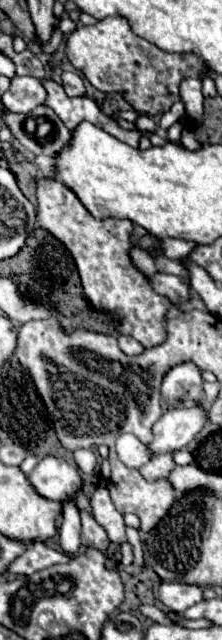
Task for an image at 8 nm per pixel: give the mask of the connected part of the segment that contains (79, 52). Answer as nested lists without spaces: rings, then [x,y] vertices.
[[[105,18],[93,26],[77,26],[77,30],[67,36],[65,54],[69,62],[85,74],[93,88],[101,92],[119,92],[133,110],[147,116],[167,112],[173,102],[179,100],[181,80],[199,76],[201,72],[201,60],[195,54],[169,54],[159,50],[151,42],[135,36],[125,18]]]

